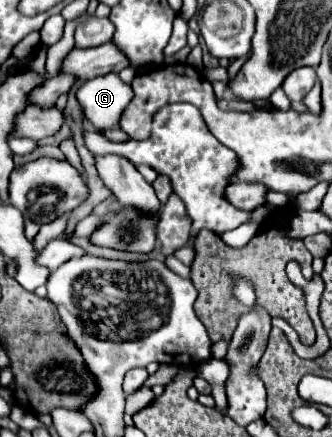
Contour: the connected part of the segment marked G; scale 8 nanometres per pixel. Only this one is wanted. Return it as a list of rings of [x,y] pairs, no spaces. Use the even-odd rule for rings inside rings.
[[[117,74],[87,80],[77,92],[77,100],[81,102],[85,116],[99,130],[119,126],[119,118],[131,98],[131,86],[125,84]]]

